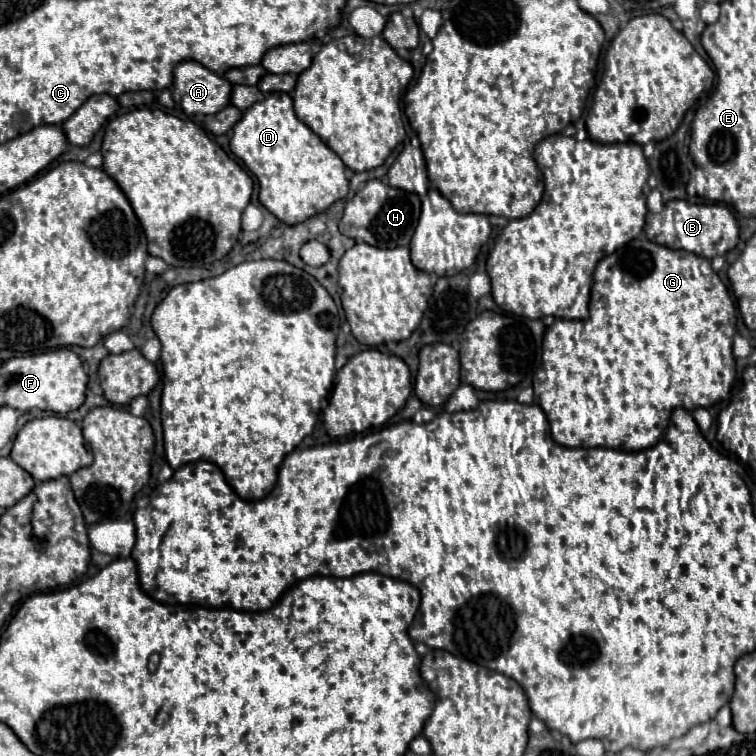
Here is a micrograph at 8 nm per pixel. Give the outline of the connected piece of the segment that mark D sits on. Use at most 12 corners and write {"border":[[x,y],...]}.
{"border":[[288,93],[244,111],[230,149],[284,225],[348,195],[346,165]]}

